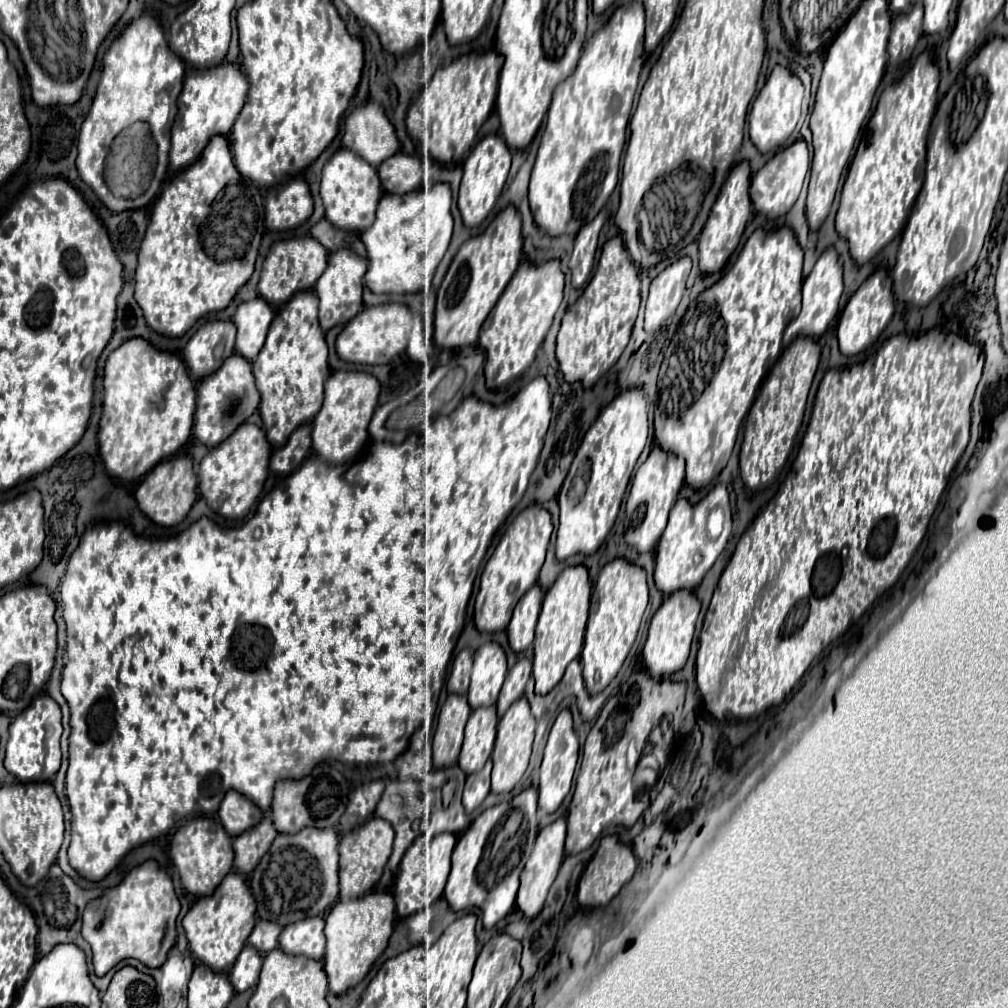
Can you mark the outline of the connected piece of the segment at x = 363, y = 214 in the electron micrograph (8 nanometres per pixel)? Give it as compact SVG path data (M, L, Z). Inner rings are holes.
M341 148L335 152L321 172L321 200L325 206L325 218L341 230L347 232L363 232L375 222L375 208L383 196L379 186L379 176L373 166L363 162L351 150Z

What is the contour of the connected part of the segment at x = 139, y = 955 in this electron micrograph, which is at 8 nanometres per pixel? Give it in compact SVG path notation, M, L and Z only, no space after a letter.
M155 860L133 868L119 886L109 888L103 896L91 900L83 912L81 936L93 950L93 966L97 976L105 976L121 960L135 958L149 968L159 968L167 960L167 952L173 948L177 930L175 920L179 916L179 900L173 890L173 882Z

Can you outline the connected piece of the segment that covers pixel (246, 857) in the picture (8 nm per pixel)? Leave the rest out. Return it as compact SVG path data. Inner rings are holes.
M265 816L255 830L247 830L247 834L241 834L239 838L233 838L233 850L235 850L235 868L241 874L251 874L263 854L271 848L271 842L275 840L277 830L271 826L271 818Z

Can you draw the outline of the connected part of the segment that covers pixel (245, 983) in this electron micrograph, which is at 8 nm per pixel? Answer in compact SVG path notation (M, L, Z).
M247 944L243 948L243 954L239 954L239 958L237 958L237 962L229 974L233 988L237 992L245 992L245 990L253 988L259 982L261 964L263 964L263 956L253 946Z

